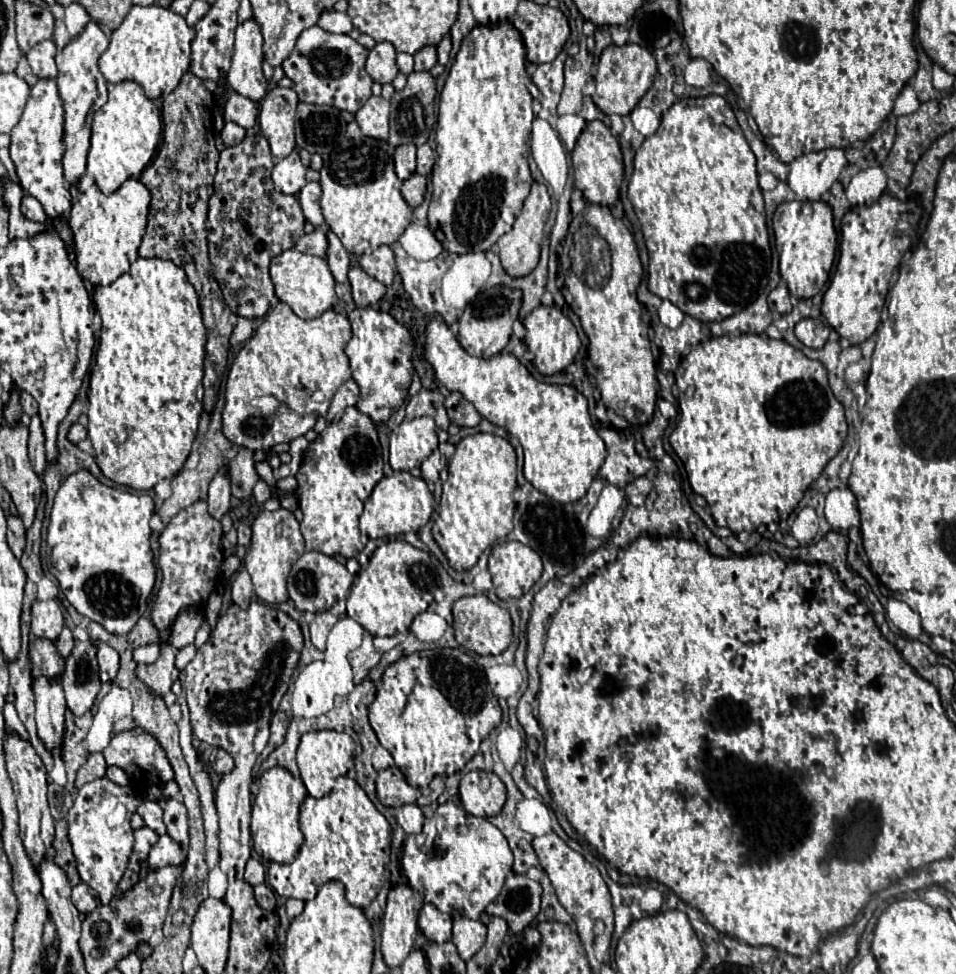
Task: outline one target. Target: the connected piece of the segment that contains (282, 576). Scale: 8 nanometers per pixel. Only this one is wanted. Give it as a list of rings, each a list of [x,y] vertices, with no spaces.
[[[279,507],[277,511],[261,509],[253,519],[253,539],[249,545],[249,553],[243,559],[243,567],[249,571],[255,593],[265,603],[277,605],[287,599],[287,575],[291,565],[305,553],[305,541],[299,531],[299,521],[289,509]]]

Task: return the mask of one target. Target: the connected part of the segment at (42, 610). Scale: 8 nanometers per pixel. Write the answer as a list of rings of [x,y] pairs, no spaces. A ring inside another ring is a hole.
[[[55,599],[35,601],[33,603],[31,633],[35,637],[57,641],[61,629],[63,629],[63,613],[59,609],[59,603]]]

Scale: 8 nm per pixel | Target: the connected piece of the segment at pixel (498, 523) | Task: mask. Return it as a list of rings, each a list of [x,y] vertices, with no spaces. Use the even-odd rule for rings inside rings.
[[[477,433],[471,437],[461,439],[455,447],[455,455],[449,459],[448,477],[442,480],[442,495],[439,502],[437,521],[433,523],[433,539],[445,553],[449,565],[457,571],[469,571],[481,557],[481,553],[491,547],[501,537],[507,537],[513,529],[513,515],[515,512],[515,499],[513,494],[517,488],[517,458],[516,452],[509,441],[503,437]]]

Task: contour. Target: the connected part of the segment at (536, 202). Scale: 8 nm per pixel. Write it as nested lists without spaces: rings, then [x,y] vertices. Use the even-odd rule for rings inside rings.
[[[533,183],[531,193],[529,193],[529,197],[523,203],[523,211],[515,219],[513,229],[509,233],[505,233],[503,237],[499,237],[499,241],[495,243],[497,253],[501,257],[501,263],[503,263],[503,267],[505,267],[509,277],[525,277],[539,263],[539,249],[541,249],[541,239],[543,239],[543,227],[545,227],[545,221],[549,217],[549,211],[551,211],[551,199],[549,199],[547,187],[539,185],[539,183]]]

